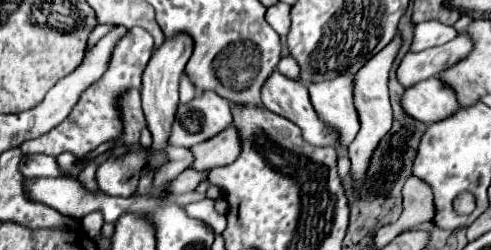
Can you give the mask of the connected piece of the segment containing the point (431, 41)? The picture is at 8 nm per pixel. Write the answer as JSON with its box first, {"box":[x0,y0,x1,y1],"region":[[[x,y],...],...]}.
{"box":[411,21,457,51],"region":[[[423,21],[419,25],[415,25],[415,33],[413,33],[413,43],[411,43],[411,51],[425,51],[429,47],[437,47],[437,45],[445,45],[447,41],[455,39],[457,31],[449,25],[443,25],[439,21]]]}

